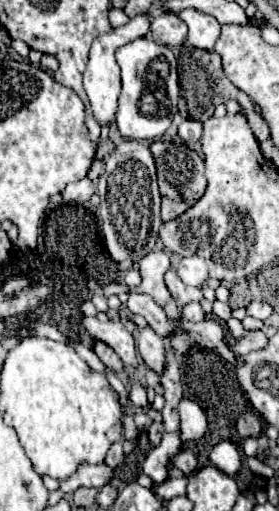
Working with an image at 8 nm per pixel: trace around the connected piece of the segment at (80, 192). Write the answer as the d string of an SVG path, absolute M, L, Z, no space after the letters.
M84 177L84 179L76 181L76 183L68 184L68 187L62 193L62 197L64 197L65 203L84 204L90 201L94 191L96 191L94 183L88 177Z

